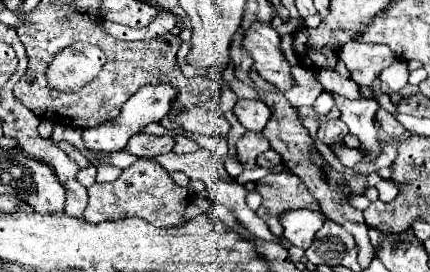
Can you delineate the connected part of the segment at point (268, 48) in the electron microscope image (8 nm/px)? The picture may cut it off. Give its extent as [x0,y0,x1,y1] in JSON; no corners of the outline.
[242,23,296,91]

